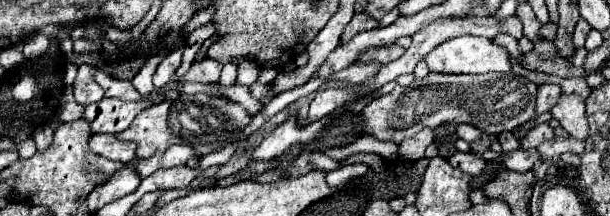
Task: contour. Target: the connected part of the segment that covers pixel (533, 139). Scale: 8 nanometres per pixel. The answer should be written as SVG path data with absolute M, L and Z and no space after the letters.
M546 123L533 127L523 139L519 139L519 145L523 149L529 149L529 147L537 147L543 139L553 139L553 129Z

